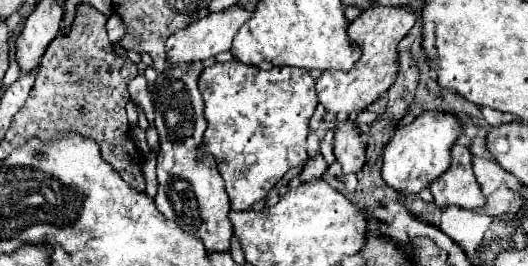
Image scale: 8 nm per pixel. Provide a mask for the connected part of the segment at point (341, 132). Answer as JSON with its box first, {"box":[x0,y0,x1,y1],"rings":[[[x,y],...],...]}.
{"box":[334,121,364,175],"rings":[[[346,121],[336,127],[334,139],[334,155],[342,165],[344,175],[358,173],[364,167],[364,143],[360,141],[360,133],[356,131],[356,123]]]}

